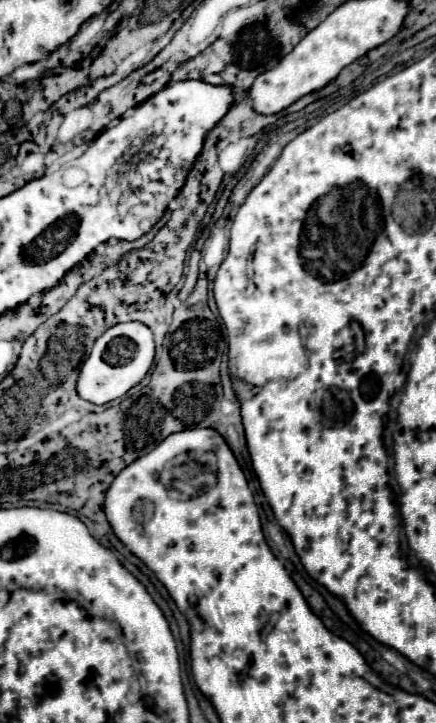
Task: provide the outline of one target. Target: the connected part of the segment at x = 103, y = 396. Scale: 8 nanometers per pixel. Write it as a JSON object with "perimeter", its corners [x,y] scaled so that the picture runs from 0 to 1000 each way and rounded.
{"perimeter":[[[321,444],[271,447],[220,469],[206,494],[193,499],[179,521],[179,544],[188,552],[239,560],[280,549],[294,538],[321,530],[353,502],[353,463]]]}

